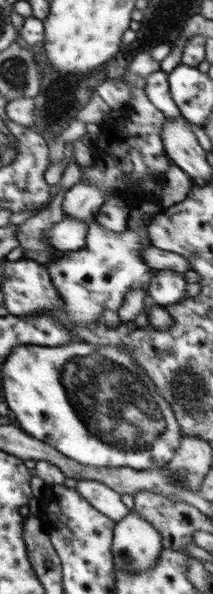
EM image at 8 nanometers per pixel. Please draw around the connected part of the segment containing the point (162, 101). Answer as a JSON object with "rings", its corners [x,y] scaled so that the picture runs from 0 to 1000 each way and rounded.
{"rings":[[[746,118],[685,130],[690,160],[714,172],[784,195],[784,200],[840,200],[854,194],[845,180],[817,168],[798,152],[793,125]]]}

